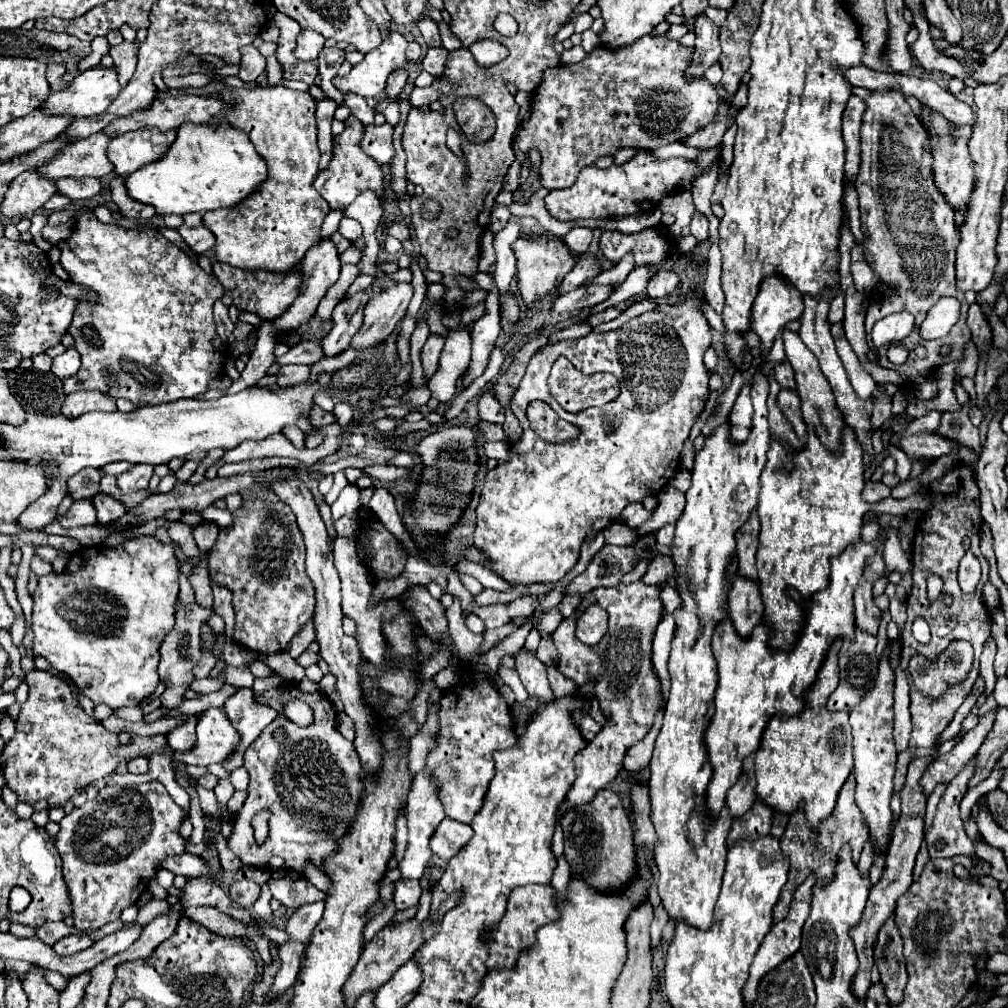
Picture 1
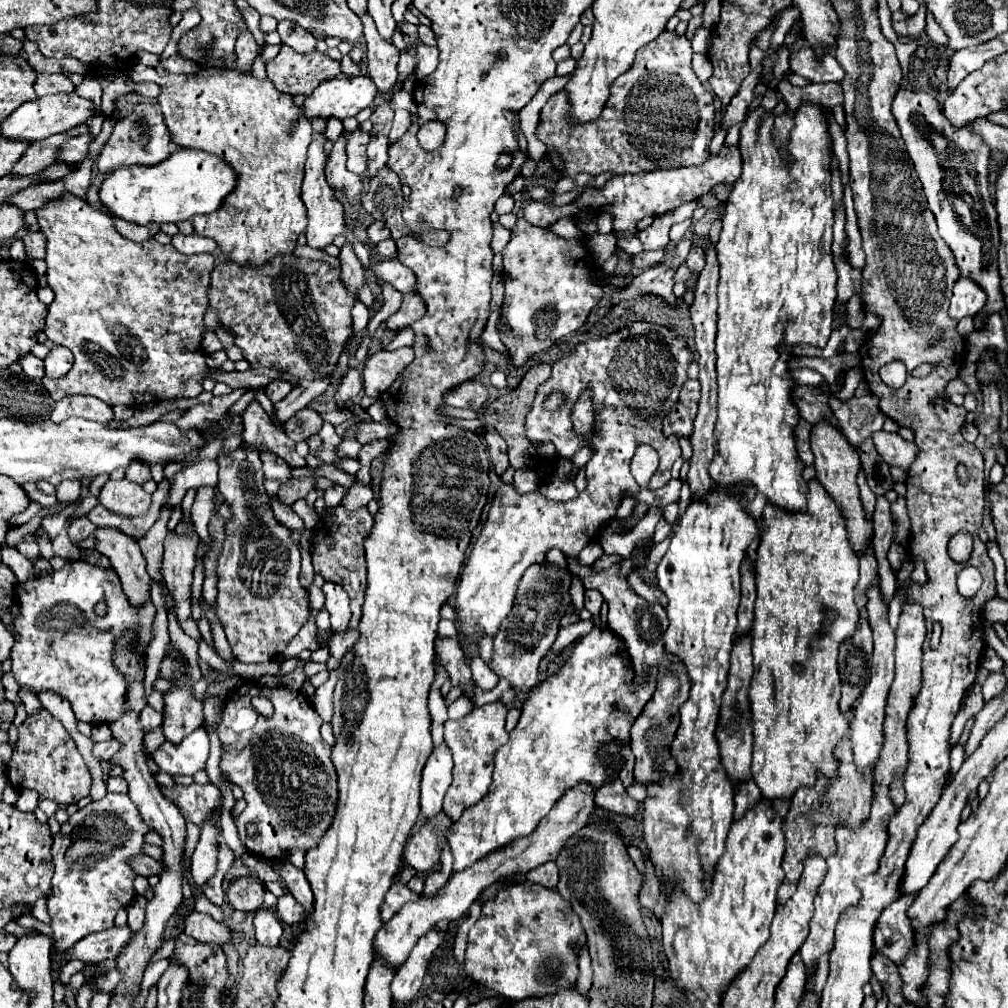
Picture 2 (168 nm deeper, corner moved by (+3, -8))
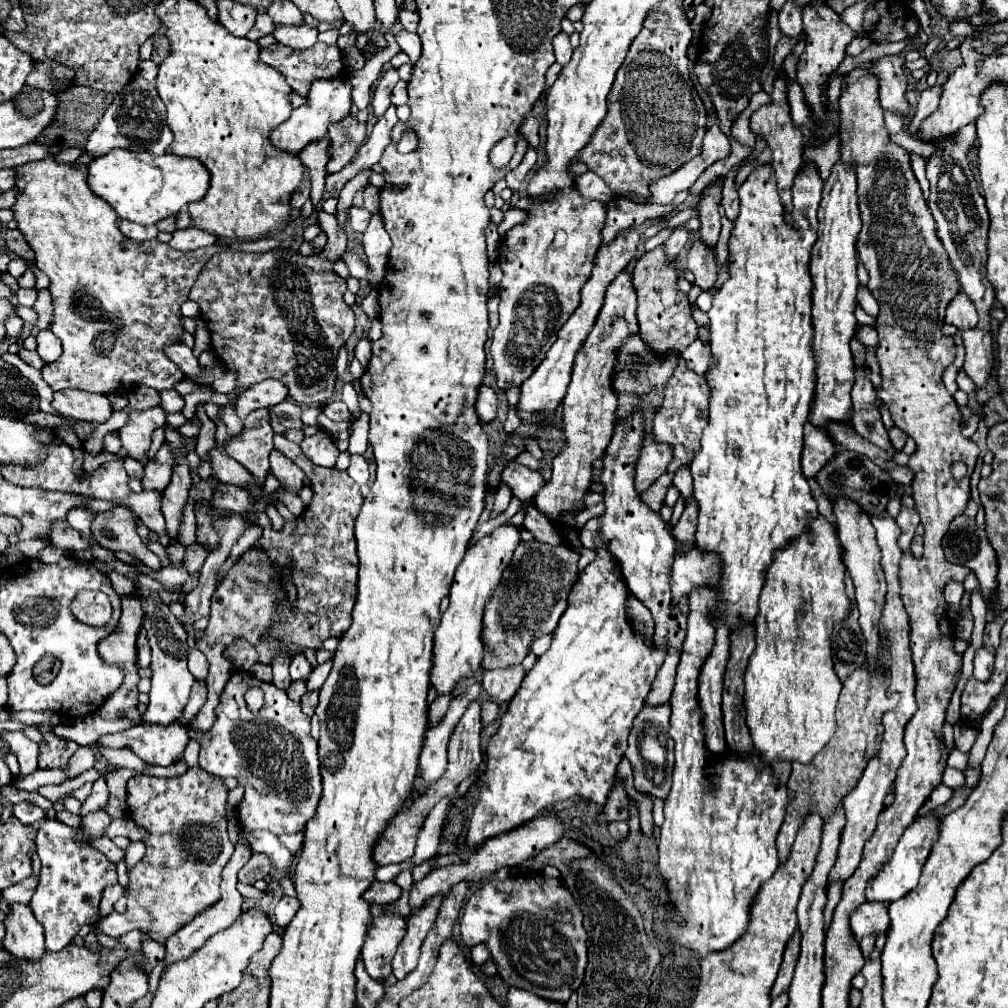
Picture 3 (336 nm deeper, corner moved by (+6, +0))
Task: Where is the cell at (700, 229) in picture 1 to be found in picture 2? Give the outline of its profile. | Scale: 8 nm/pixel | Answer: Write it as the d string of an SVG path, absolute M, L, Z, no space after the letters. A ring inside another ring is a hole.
M692 246L686 264L688 264L688 268L690 268L692 274L700 274L702 268L704 268L704 248L700 248L700 246Z

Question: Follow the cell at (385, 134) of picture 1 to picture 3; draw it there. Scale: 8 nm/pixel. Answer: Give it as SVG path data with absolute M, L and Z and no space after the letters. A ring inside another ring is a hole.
M353 116L343 118L341 124L331 126L329 140L333 144L333 156L327 164L327 172L343 170L355 156L366 138L366 126Z

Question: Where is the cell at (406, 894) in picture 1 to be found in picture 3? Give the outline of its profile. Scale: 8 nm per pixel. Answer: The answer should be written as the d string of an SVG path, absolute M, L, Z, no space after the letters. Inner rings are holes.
M375 882L365 894L363 898L367 902L375 902L375 904L391 904L397 902L401 896L401 888L395 882Z

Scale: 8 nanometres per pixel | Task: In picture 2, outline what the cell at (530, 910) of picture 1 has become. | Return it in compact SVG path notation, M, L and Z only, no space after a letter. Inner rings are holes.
M524 882L510 888L502 888L494 898L482 904L482 914L474 922L468 936L464 970L478 984L496 990L498 994L510 998L512 1002L520 1002L524 998L544 998L576 984L580 976L578 952L584 944L586 932L580 924L578 914L572 910L570 902L566 902L554 888Z

